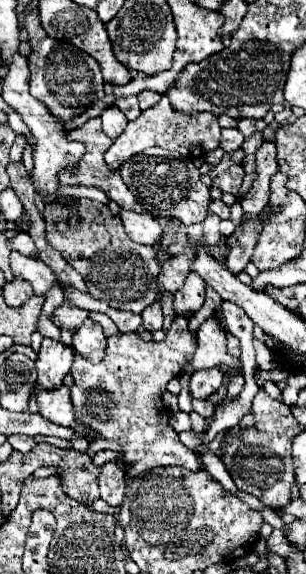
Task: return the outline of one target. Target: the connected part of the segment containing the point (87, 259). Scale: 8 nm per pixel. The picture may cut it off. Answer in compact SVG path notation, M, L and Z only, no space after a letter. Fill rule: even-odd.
M66 200L66 202L52 202L44 210L46 218L46 236L48 244L54 246L66 262L78 270L88 286L88 292L108 302L112 308L130 310L130 312L142 312L154 302L162 304L164 312L164 328L168 330L174 318L174 296L172 292L166 292L164 288L158 288L158 276L162 274L162 264L158 262L156 250L138 242L132 242L130 236L126 236L126 230L122 230L122 224L110 216L106 204L98 204L96 200ZM72 212L80 214L80 228L68 228L66 216Z

